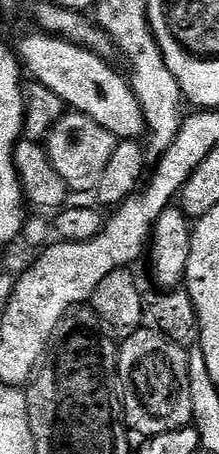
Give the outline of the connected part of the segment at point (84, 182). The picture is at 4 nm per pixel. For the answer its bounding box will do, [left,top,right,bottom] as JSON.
[45,110,117,194]

